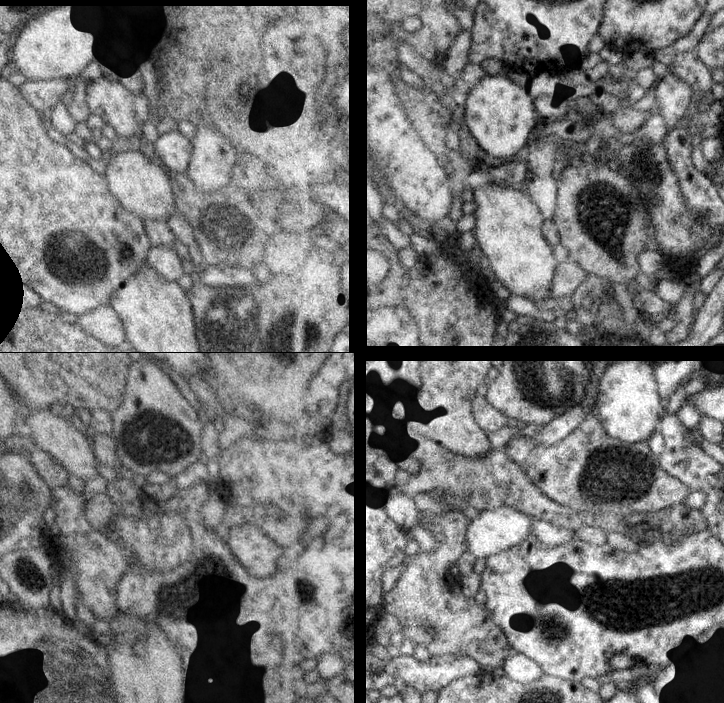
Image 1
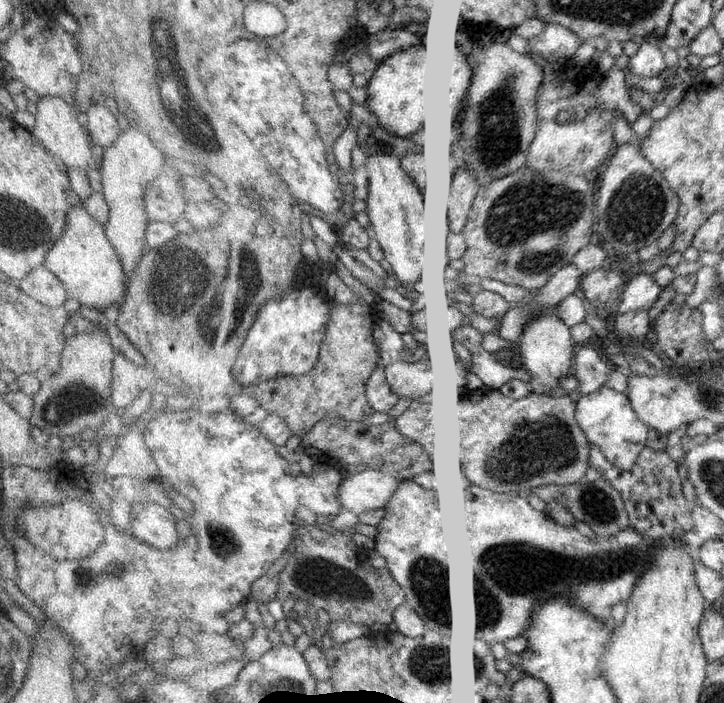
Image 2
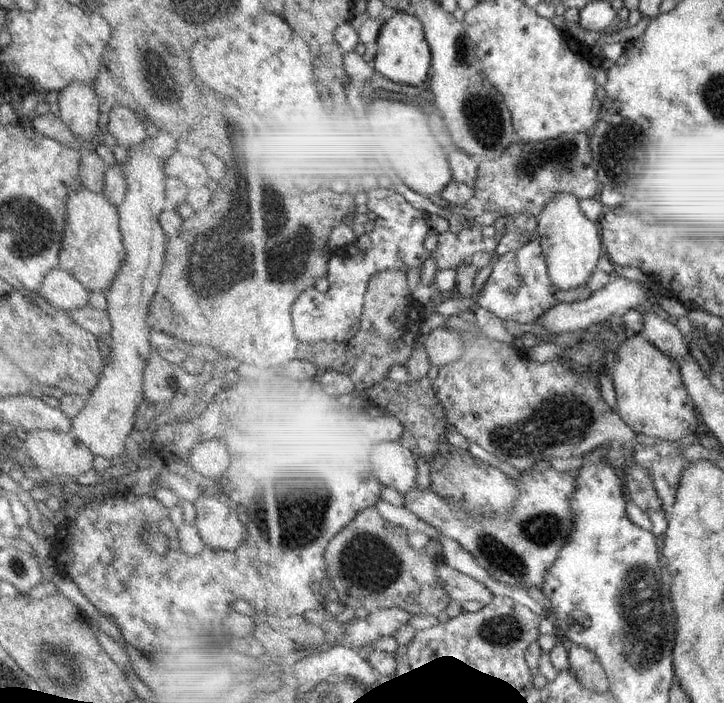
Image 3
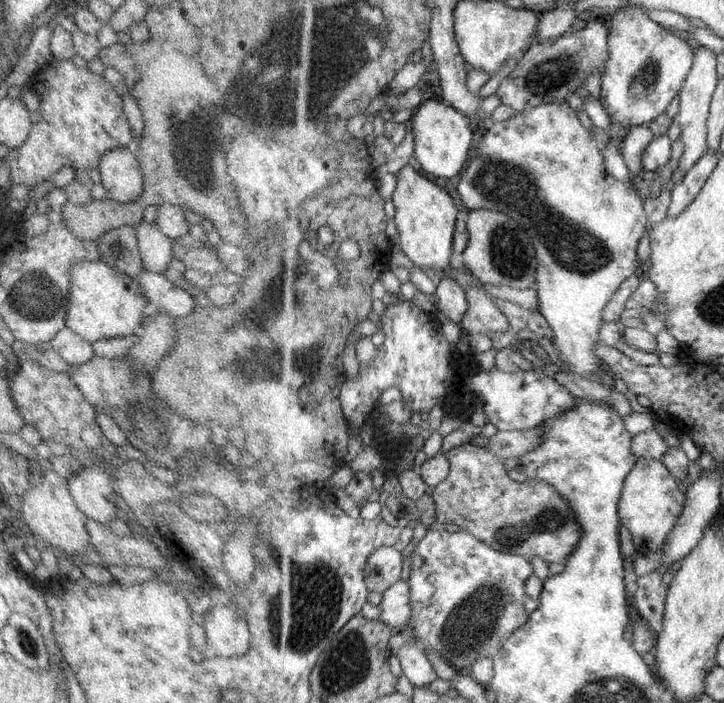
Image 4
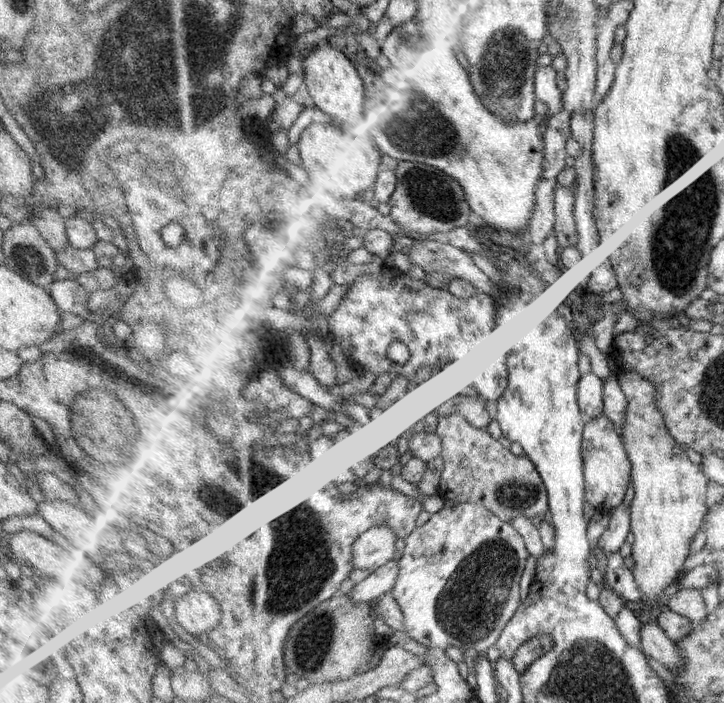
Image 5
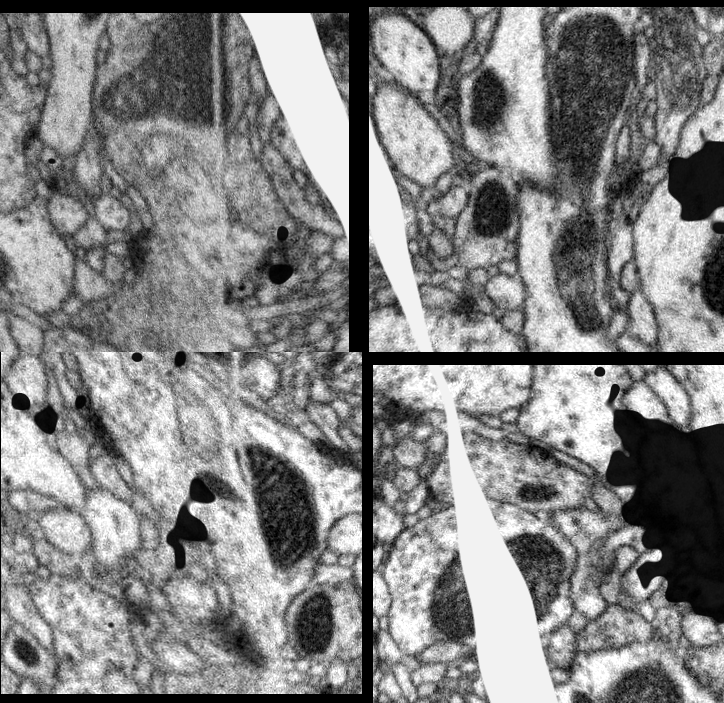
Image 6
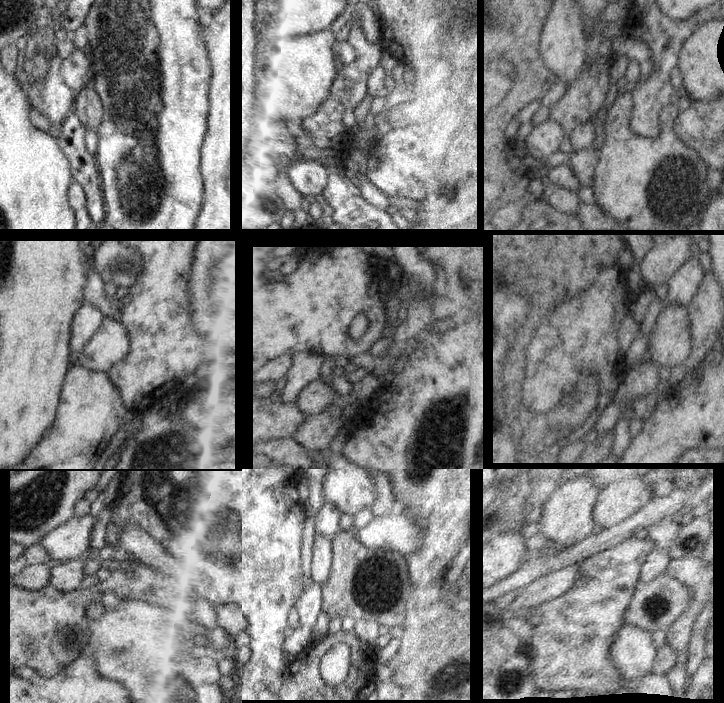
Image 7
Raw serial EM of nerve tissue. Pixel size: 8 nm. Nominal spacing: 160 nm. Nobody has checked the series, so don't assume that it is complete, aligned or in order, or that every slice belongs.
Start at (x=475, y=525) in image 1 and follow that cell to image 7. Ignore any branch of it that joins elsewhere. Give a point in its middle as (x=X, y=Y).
(x=350, y=490)

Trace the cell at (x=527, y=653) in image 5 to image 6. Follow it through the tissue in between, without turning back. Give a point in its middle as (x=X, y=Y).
(x=621, y=627)

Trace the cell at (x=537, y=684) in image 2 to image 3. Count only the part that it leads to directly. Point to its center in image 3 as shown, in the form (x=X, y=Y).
(x=587, y=664)

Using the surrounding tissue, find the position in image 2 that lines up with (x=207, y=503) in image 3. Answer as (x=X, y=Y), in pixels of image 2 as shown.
(x=139, y=506)

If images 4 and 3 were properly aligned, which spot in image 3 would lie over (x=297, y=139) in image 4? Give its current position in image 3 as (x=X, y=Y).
(x=242, y=43)

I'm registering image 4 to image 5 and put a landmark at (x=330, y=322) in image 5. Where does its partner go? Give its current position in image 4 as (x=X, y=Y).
(x=376, y=363)

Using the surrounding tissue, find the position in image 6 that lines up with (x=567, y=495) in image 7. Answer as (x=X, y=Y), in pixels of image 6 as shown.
(x=133, y=541)

